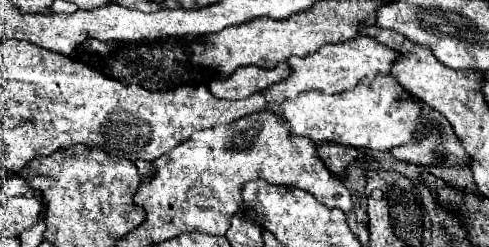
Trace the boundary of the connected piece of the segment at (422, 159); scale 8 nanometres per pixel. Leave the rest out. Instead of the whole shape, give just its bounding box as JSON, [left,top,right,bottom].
[390,101,470,169]

